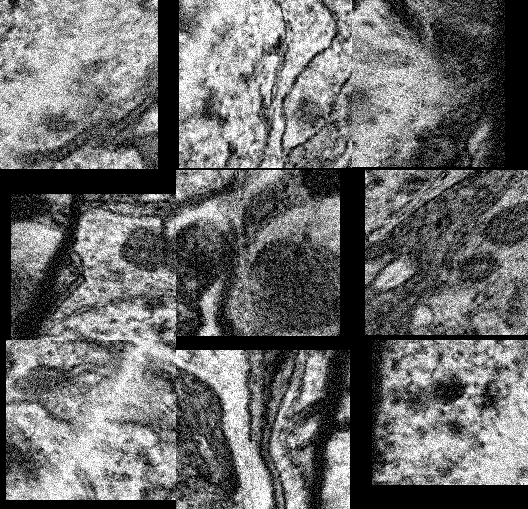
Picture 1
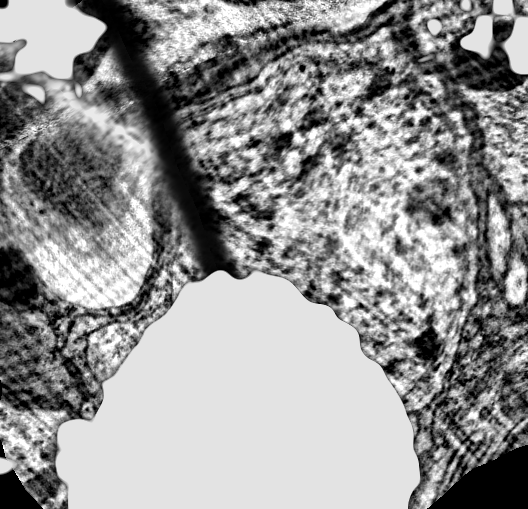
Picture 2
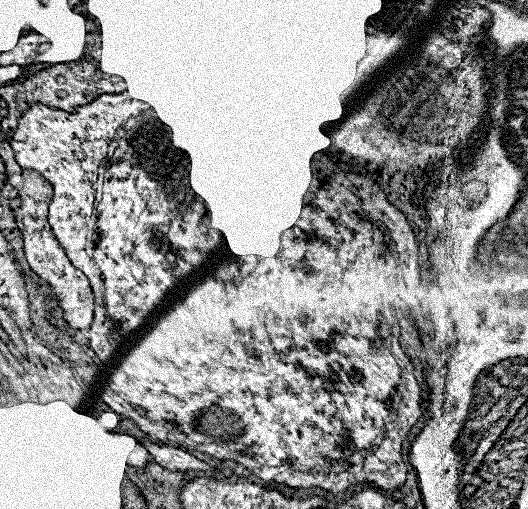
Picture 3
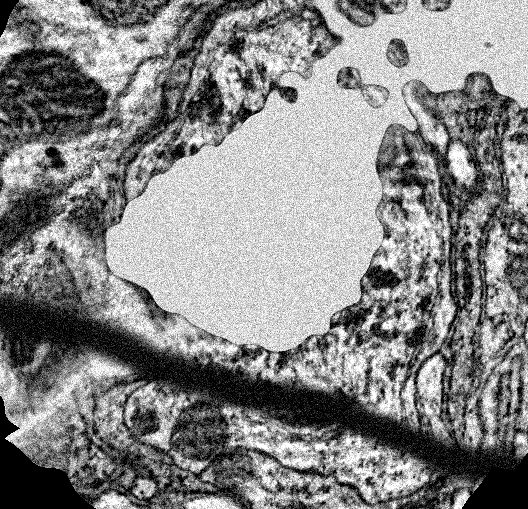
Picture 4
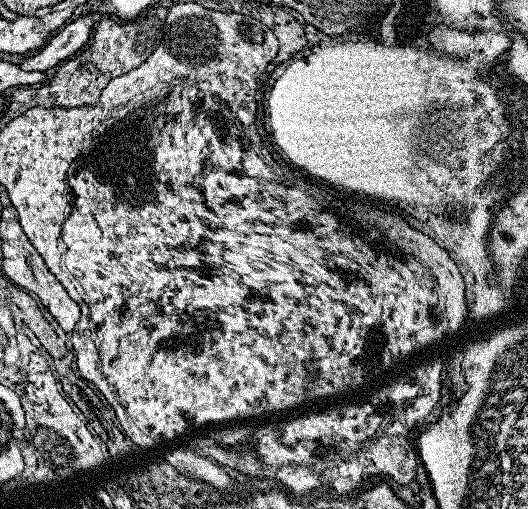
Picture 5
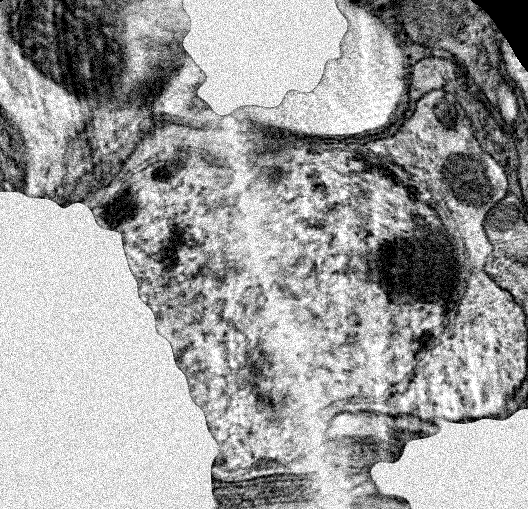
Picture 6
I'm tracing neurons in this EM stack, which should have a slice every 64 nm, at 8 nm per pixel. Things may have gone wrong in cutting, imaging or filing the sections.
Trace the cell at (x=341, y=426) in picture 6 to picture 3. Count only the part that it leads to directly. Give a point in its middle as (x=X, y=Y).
(x=42, y=251)

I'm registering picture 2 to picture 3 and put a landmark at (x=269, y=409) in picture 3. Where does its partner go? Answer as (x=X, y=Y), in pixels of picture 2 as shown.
(x=385, y=166)

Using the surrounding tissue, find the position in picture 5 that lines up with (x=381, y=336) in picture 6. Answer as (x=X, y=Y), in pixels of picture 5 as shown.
(x=99, y=230)

